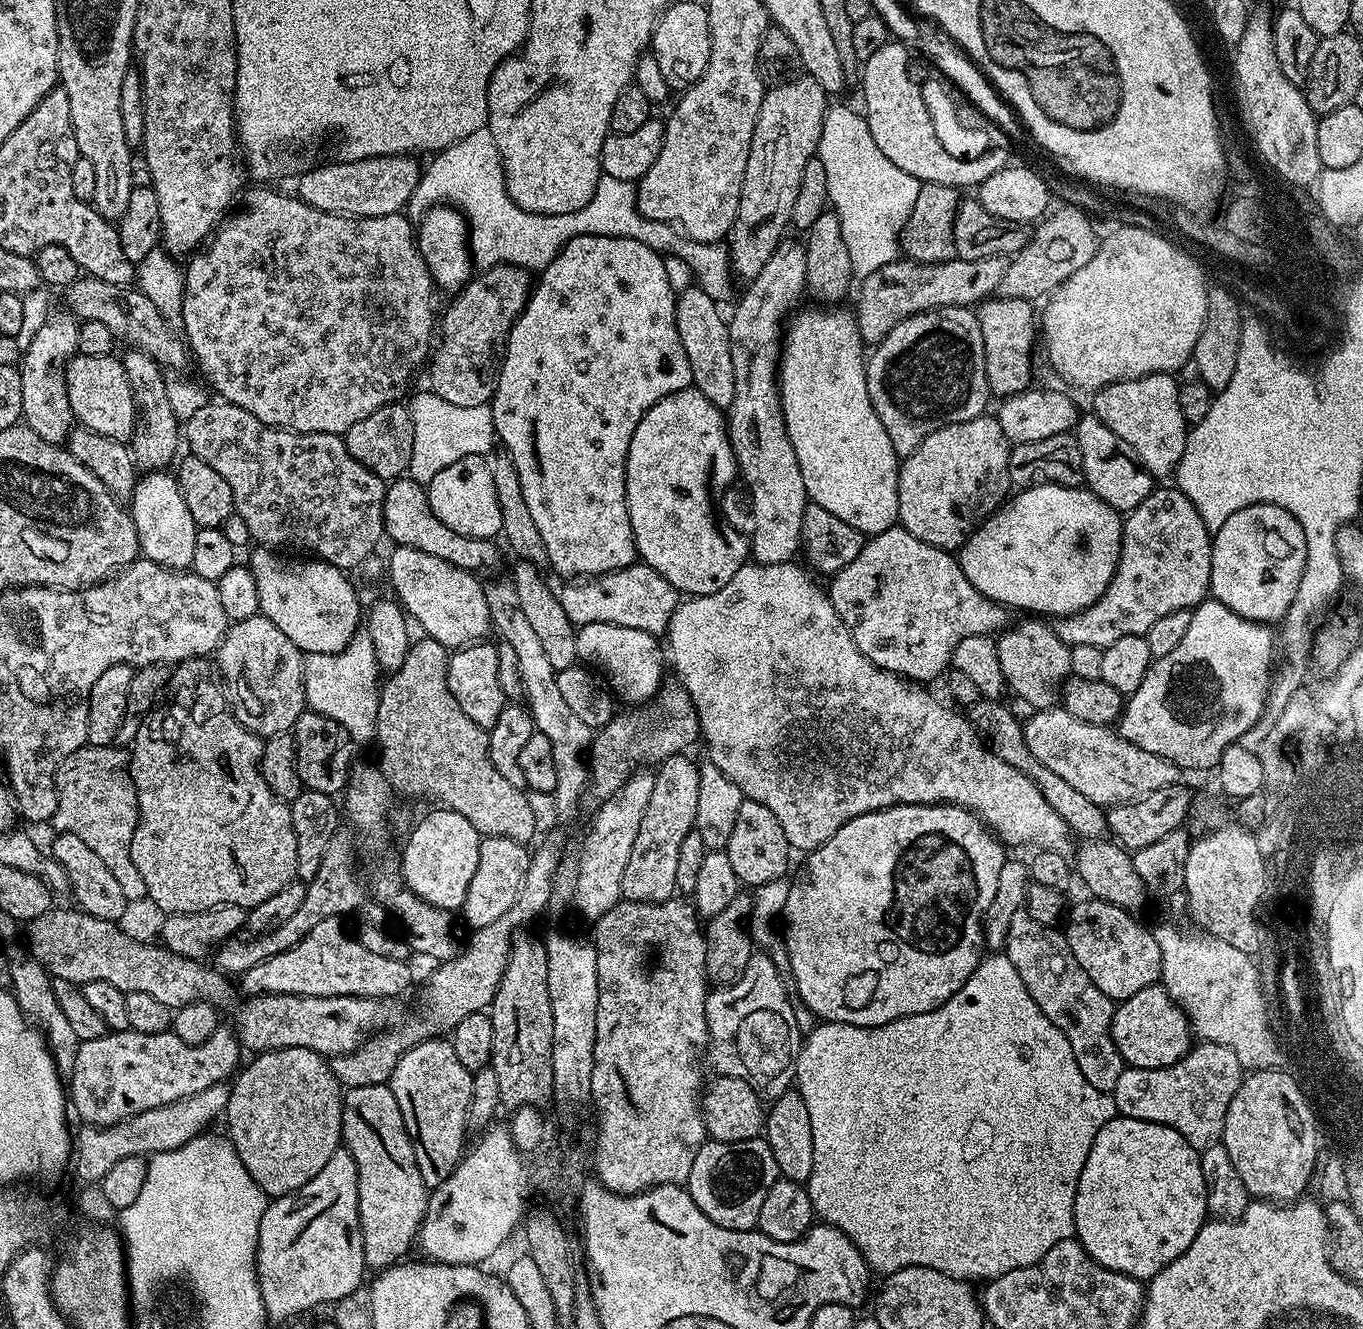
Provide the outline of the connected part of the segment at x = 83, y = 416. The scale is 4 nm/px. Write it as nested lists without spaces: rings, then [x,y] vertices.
[[[75,355],[68,361],[64,370],[64,381],[68,387],[68,398],[73,417],[83,427],[125,442],[131,441],[136,425],[136,403],[126,378],[123,363],[115,355],[82,356]]]

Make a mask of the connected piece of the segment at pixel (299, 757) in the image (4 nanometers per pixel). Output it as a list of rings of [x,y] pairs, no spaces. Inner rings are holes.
[[[305,710],[292,727],[291,734],[296,740],[296,769],[305,789],[331,797],[343,793],[348,786],[348,775],[352,773],[352,755],[358,751],[346,726],[334,722],[334,718],[326,718],[326,714]]]

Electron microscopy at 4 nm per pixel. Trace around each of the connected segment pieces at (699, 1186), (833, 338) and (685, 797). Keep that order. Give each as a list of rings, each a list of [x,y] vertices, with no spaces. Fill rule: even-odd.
[[[709,1139],[698,1150],[698,1158],[694,1158],[686,1187],[698,1210],[702,1210],[710,1222],[726,1230],[751,1232],[758,1225],[758,1214],[762,1202],[766,1202],[766,1194],[779,1176],[778,1162],[774,1162],[767,1140],[722,1142]]]
[[[842,306],[818,307],[822,308],[802,309],[803,307],[801,307],[787,321],[786,331],[782,336],[780,362],[778,365],[778,387],[780,390],[780,409],[784,415],[786,434],[790,438],[790,446],[794,446],[794,458],[798,458],[798,470],[802,470],[802,482],[806,486],[806,494],[811,503],[822,506],[822,510],[830,510],[830,514],[834,514],[834,518],[842,518],[842,522],[846,522],[846,526],[854,526],[854,530],[859,532],[865,534],[885,532],[888,528],[897,527],[900,519],[900,511],[898,510],[898,478],[900,477],[901,461],[898,459],[894,446],[890,442],[890,434],[886,434],[886,426],[882,426],[882,418],[878,418],[878,414],[870,402],[866,348],[860,337],[855,315],[849,309],[847,312],[844,308],[838,308]]]
[[[684,754],[671,756],[658,765],[650,804],[642,817],[642,826],[638,826],[638,838],[634,838],[630,862],[626,862],[626,870],[622,870],[620,894],[623,899],[657,904],[677,895],[678,846],[682,846],[682,838],[686,838],[686,834],[694,831],[698,814],[700,769],[697,761],[686,757]]]

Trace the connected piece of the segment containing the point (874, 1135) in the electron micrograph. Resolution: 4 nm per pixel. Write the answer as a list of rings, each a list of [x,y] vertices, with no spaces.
[[[1007,954],[985,955],[974,974],[966,978],[962,990],[926,1014],[895,1019],[878,1027],[830,1022],[815,1026],[801,1043],[795,1078],[796,1090],[809,1111],[811,1133],[814,1134],[813,1169],[806,1185],[808,1196],[812,1199],[813,1213],[823,1223],[842,1230],[842,1234],[846,1234],[864,1255],[873,1273],[887,1274],[922,1266],[969,1282],[987,1282],[1010,1270],[1039,1264],[1058,1242],[1073,1239],[1076,1231],[1074,1194],[1078,1190],[1078,1178],[1082,1178],[1082,1166],[1086,1166],[1086,1154],[1090,1154],[1098,1130],[1118,1115],[1116,1103],[1111,1094],[1094,1090],[1094,1086],[1086,1082],[1082,1070],[1078,1070],[1066,1034],[1038,1010],[1038,1002],[1030,998],[1026,982],[1022,982]]]

